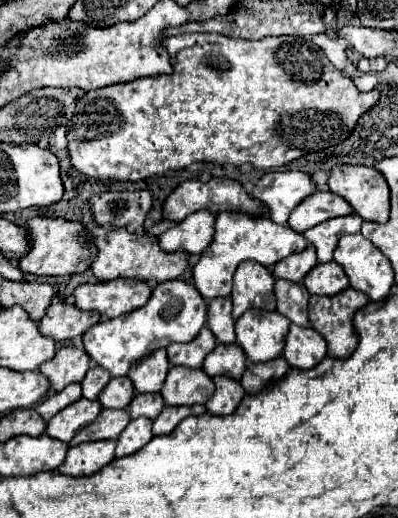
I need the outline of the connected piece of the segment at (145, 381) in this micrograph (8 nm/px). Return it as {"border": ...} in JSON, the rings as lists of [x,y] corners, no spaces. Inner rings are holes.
{"border":[[[161,348],[147,356],[145,360],[133,364],[133,368],[129,370],[129,378],[137,392],[159,392],[167,372],[169,372],[167,352],[165,348]]]}

